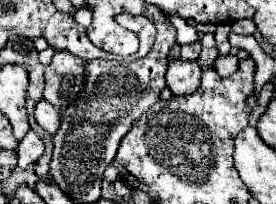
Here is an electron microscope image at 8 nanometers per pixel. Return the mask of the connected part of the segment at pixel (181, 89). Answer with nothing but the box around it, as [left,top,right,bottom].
[166,60,202,96]

